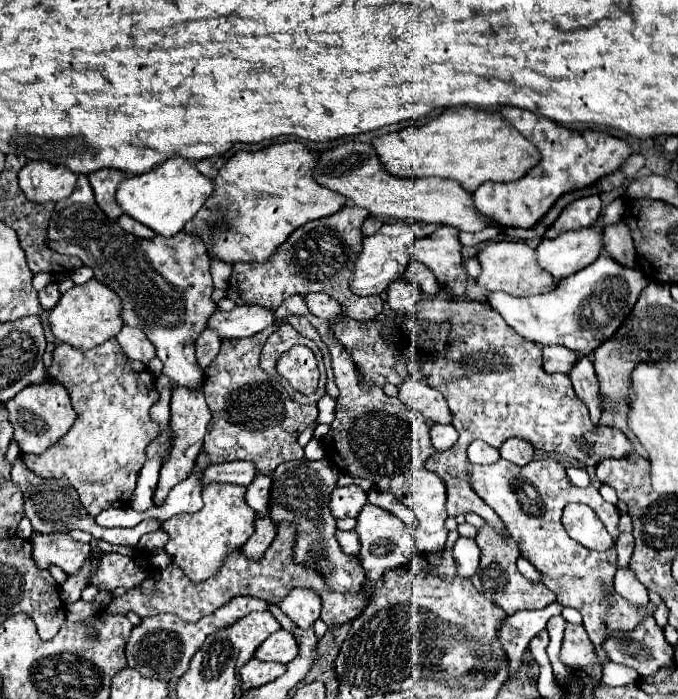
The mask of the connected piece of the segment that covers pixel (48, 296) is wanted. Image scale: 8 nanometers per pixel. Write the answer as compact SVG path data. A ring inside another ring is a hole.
M49 285L49 287L45 287L45 289L39 293L39 301L41 301L41 307L43 307L43 309L51 311L51 309L57 305L57 301L59 301L57 285Z

